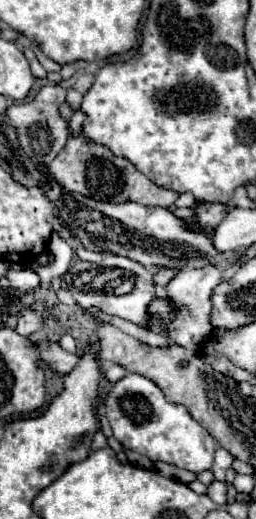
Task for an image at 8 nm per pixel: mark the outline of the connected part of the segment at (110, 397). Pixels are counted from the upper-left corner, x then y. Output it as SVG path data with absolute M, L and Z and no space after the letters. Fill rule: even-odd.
M127 374L121 378L107 394L105 410L113 436L129 450L135 450L153 462L169 462L195 474L211 468L213 452L219 448L215 438L191 418L185 406L167 402L161 388L149 378L139 374Z

